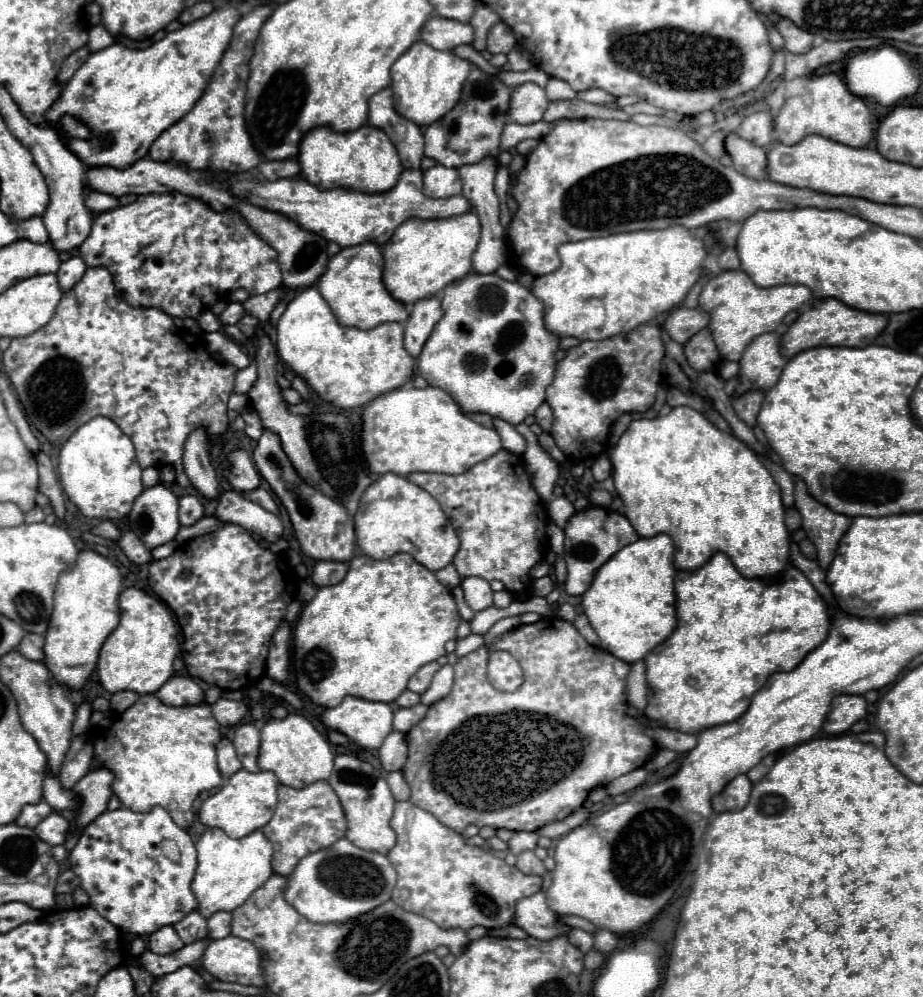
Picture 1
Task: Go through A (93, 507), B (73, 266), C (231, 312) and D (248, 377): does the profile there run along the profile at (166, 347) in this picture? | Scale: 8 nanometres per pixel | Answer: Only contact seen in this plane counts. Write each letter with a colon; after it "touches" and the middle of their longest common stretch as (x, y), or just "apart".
A: touches (117, 427)
B: touches (77, 282)
C: apart
D: touches (234, 380)

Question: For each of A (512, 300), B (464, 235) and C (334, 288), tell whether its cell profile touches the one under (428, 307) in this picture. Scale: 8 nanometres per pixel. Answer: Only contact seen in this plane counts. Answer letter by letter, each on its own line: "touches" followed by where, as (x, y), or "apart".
A: touches (433, 327)
B: touches (424, 299)
C: touches (407, 316)

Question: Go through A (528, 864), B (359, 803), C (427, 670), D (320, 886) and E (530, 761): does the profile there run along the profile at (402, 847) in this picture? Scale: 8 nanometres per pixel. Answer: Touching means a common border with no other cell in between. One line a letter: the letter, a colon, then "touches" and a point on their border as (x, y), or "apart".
A: touches (528, 873)
B: touches (393, 829)
C: apart
D: touches (396, 874)
E: touches (435, 817)

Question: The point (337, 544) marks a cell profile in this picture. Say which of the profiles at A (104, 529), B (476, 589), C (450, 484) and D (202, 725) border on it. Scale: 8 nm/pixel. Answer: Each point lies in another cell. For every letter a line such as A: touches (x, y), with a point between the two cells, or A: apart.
A: apart
B: apart
C: apart
D: apart

